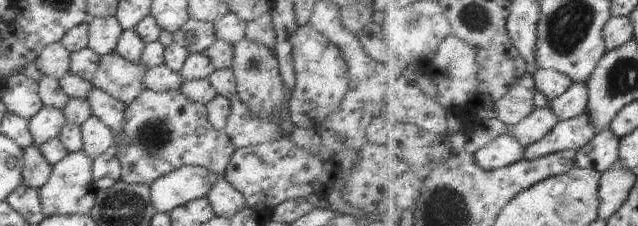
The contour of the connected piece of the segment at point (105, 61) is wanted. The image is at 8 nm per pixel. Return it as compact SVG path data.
M115 50L100 57L99 68L90 83L115 100L131 104L146 89L143 84L144 69L141 65L121 58Z

